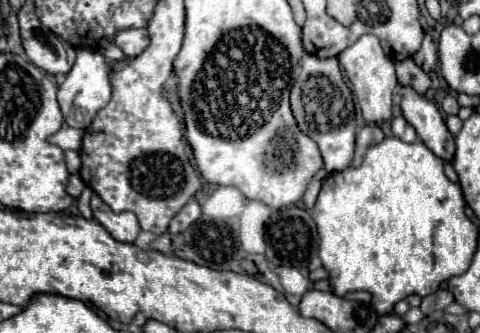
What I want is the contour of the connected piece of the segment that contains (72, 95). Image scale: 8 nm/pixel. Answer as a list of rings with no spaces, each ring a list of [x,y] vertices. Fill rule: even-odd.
[[[78,49],[78,57],[64,83],[58,89],[58,105],[64,115],[64,123],[74,129],[86,129],[96,113],[110,101],[110,65],[100,51]]]

